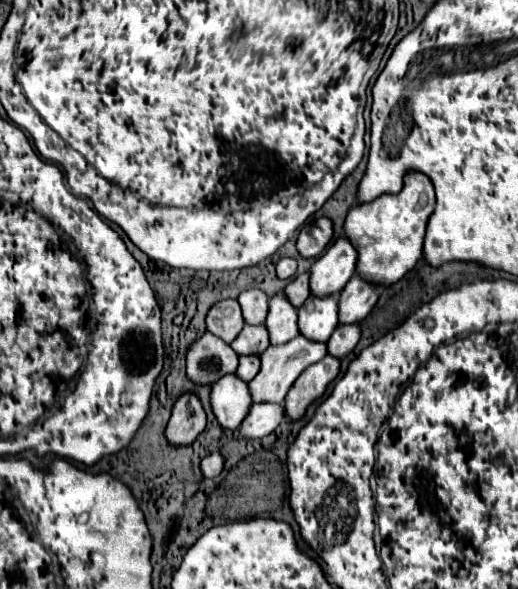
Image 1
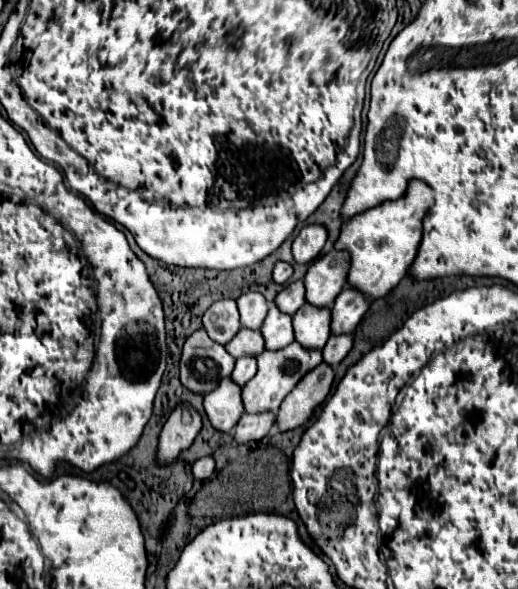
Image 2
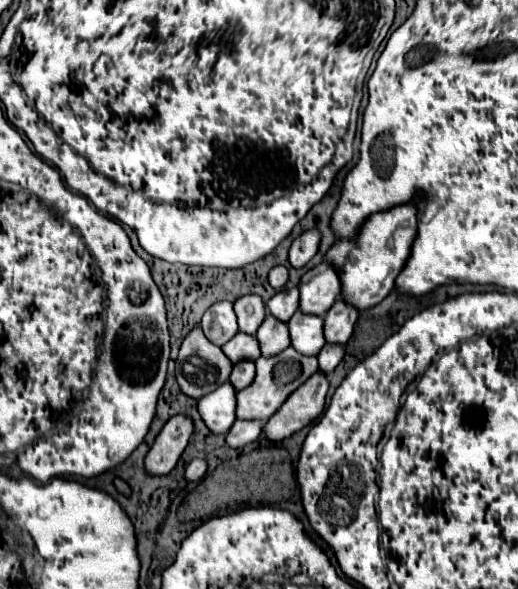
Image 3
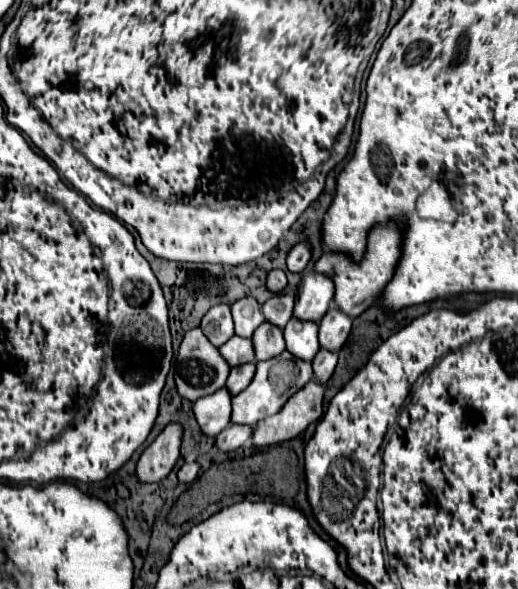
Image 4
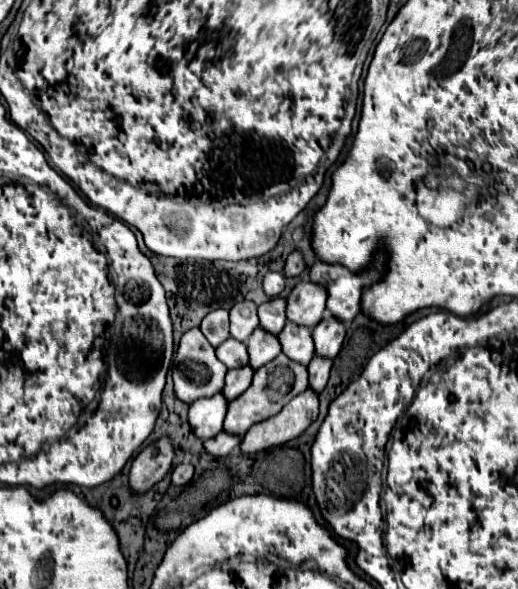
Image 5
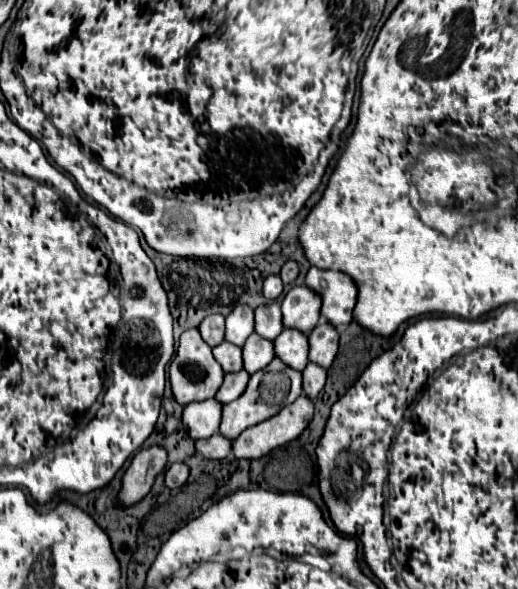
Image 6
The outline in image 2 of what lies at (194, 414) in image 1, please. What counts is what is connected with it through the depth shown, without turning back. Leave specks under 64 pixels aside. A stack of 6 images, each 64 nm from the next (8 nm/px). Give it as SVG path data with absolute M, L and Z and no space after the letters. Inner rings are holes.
M178 404L172 414L168 416L162 432L160 432L160 444L158 444L158 460L174 462L176 454L190 448L198 432L202 430L202 416L194 406Z

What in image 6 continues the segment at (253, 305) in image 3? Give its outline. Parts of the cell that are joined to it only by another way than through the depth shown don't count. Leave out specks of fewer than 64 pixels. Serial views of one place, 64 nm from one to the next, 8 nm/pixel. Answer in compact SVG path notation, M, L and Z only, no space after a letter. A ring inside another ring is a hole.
M236 306L232 314L226 316L226 340L244 346L246 338L254 332L254 310L250 306Z

